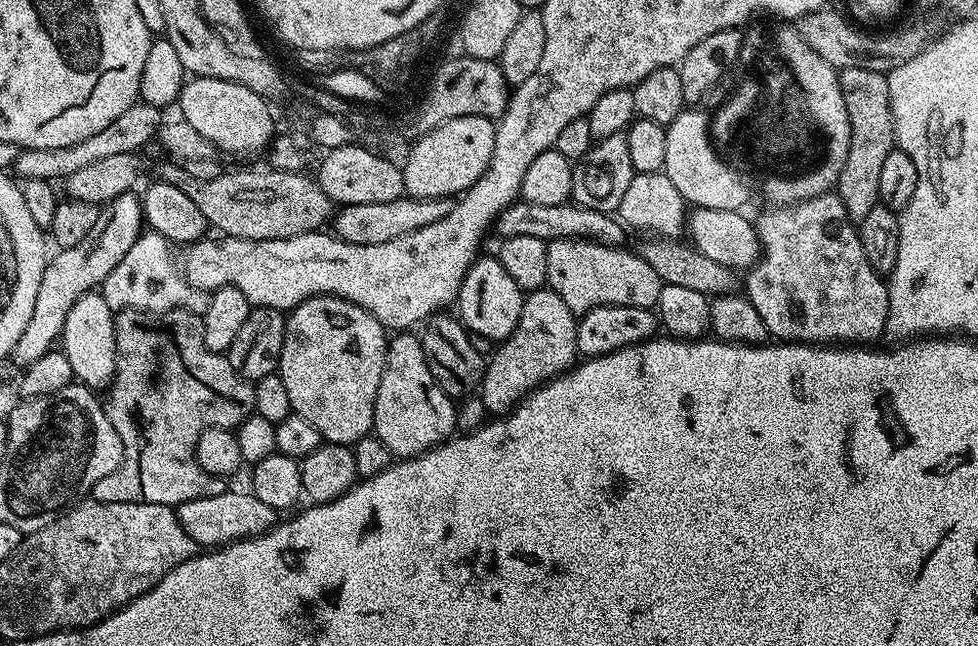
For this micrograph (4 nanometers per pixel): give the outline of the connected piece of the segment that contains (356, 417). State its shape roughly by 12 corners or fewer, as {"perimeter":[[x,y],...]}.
{"perimeter":[[337,296],[287,313],[278,374],[329,444],[372,432],[389,337]]}

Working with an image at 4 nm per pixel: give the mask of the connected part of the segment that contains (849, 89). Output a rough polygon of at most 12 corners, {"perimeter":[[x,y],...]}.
{"perimeter":[[839,69],[850,144],[834,191],[859,222],[896,143],[888,77]]}

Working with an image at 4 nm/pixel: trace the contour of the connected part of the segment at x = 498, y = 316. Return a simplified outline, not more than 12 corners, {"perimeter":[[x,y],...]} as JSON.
{"perimeter":[[495,255],[470,266],[458,319],[472,336],[503,342],[525,293]]}

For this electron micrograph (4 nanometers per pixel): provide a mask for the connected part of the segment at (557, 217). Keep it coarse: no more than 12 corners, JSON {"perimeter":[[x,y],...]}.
{"perimeter":[[516,199],[496,216],[509,240],[625,243],[615,215],[575,202],[537,206]]}

